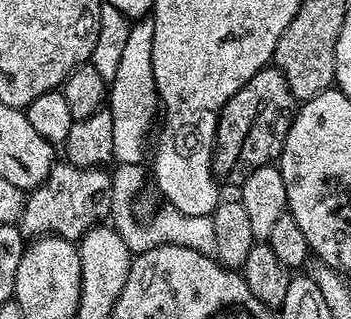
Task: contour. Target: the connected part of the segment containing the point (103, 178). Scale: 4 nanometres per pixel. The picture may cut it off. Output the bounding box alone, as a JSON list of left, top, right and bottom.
[18,161,113,241]

